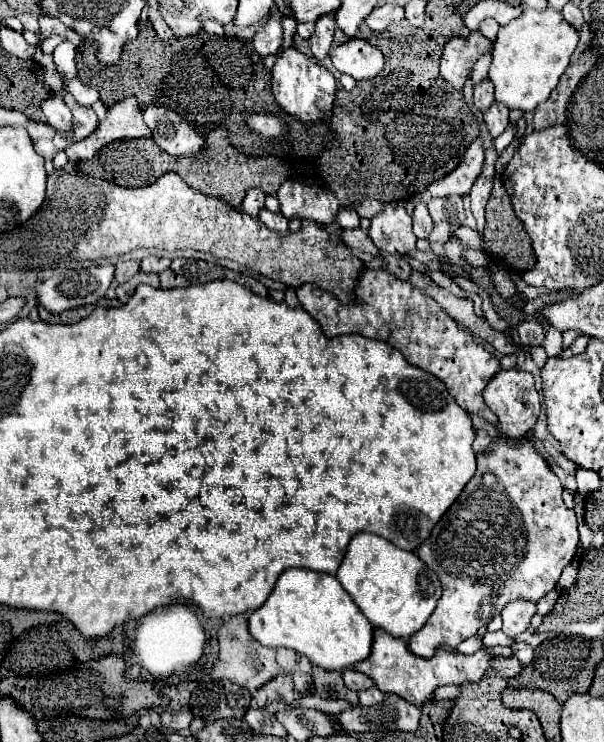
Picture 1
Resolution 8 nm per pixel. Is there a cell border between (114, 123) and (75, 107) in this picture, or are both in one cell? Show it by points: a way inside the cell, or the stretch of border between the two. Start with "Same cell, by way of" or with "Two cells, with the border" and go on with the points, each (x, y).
Two cells, with the border (76, 142), (85, 139), (86, 137), (88, 137), (88, 135), (91, 135), (94, 131), (96, 131), (99, 122)

